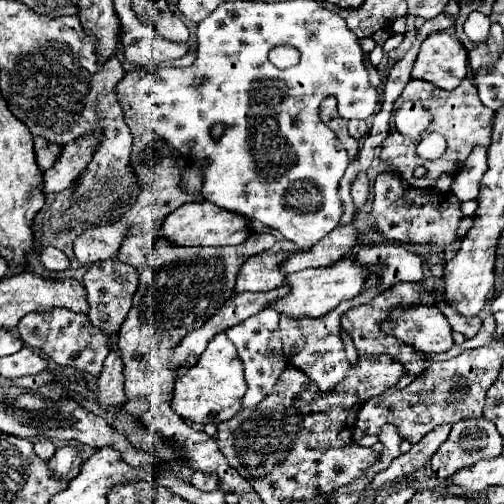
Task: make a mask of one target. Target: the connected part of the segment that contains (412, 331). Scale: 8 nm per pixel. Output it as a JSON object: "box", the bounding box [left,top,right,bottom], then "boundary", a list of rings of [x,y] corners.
{"box":[380,304,454,354],"boundary":[[[428,304],[394,306],[380,328],[424,354],[448,352],[454,346],[446,316],[436,306]]]}

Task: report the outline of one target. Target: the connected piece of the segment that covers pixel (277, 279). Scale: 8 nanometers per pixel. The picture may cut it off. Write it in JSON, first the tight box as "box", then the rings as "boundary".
{"box":[236,254,286,292],"boundary":[[[256,254],[248,258],[240,268],[236,292],[262,292],[280,288],[286,278],[286,274],[280,272],[280,264],[286,258],[286,254]]]}

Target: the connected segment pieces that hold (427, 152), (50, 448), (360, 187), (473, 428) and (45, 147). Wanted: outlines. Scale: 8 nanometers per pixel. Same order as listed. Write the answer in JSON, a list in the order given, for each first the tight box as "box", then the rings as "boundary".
[{"box":[418,132,444,160],"boundary":[[[436,132],[426,134],[426,138],[422,138],[422,142],[418,144],[418,156],[426,160],[438,160],[442,154],[444,154],[444,138]]]},{"box":[34,440,56,460],"boundary":[[[34,440],[34,452],[42,458],[42,460],[50,460],[52,454],[56,452],[56,446],[50,440]]]},{"box":[352,172,368,208],"boundary":[[[360,172],[354,182],[352,182],[352,198],[354,198],[354,204],[358,208],[362,208],[366,204],[366,198],[368,198],[368,176],[366,172]]]},{"box":[432,416,502,480],"boundary":[[[484,416],[464,418],[464,422],[456,422],[456,426],[452,426],[448,440],[432,456],[432,472],[438,478],[446,480],[452,474],[456,474],[456,470],[460,470],[460,468],[468,468],[482,458],[496,458],[500,454],[502,454],[502,438],[500,438],[496,426],[492,426],[492,422],[488,422],[488,418],[484,418]]]},{"box":[34,136,62,170],"boundary":[[[34,136],[34,150],[36,150],[36,160],[38,166],[42,170],[48,170],[48,166],[52,166],[52,162],[56,162],[56,154],[60,154],[62,146],[50,144],[46,138],[42,136]]]}]

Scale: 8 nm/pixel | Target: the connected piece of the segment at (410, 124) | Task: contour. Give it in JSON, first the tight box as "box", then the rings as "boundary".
{"box":[394,102,432,138],"boundary":[[[418,102],[402,104],[394,114],[396,130],[408,138],[418,138],[428,128],[430,122],[432,122],[432,114]]]}

